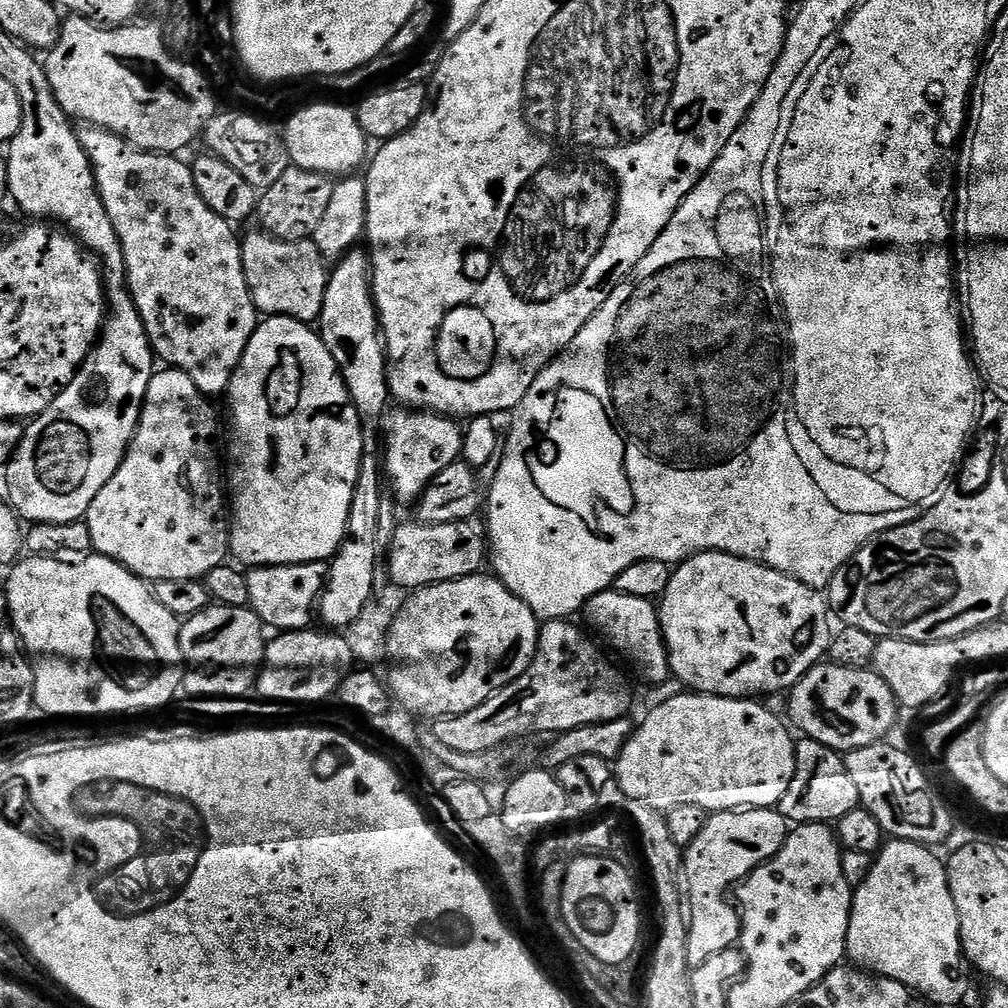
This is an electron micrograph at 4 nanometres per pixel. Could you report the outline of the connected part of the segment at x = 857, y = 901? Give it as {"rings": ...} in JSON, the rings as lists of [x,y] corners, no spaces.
{"rings":[[[895,838],[880,848],[865,880],[854,888],[846,956],[861,969],[902,982],[929,1005],[960,1004],[968,996],[969,969],[960,946],[958,910],[950,894],[948,869],[945,861],[932,852],[935,851],[931,847],[916,844],[913,840]]]}

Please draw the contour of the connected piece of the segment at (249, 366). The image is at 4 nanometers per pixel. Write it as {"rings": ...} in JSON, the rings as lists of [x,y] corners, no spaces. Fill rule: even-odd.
{"rings":[[[270,316],[261,319],[242,354],[242,362],[237,366],[228,384],[227,400],[228,416],[232,419],[232,437],[228,440],[228,464],[226,460],[226,488],[230,493],[231,555],[248,564],[249,569],[279,564],[309,564],[315,560],[331,561],[348,531],[350,502],[354,498],[354,486],[358,482],[360,459],[364,453],[364,431],[360,425],[358,410],[346,390],[334,358],[330,358],[330,350],[326,350],[322,342],[319,331],[289,316]]]}

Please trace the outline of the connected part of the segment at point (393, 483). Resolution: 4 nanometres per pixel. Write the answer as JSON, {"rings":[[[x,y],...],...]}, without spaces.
{"rings":[[[404,406],[397,409],[397,412],[389,411],[382,424],[382,468],[386,473],[391,495],[397,501],[416,502],[425,486],[439,472],[461,459],[464,437],[461,425],[456,425],[459,423],[455,419],[435,412],[409,410]]]}

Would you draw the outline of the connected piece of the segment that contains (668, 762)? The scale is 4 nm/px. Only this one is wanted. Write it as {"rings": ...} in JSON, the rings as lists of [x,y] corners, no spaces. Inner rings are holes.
{"rings":[[[684,694],[688,696],[672,696],[664,700],[644,721],[635,725],[632,735],[625,742],[624,748],[614,761],[614,784],[628,795],[629,801],[637,800],[650,806],[655,812],[666,814],[671,808],[678,806],[702,806],[706,813],[735,812],[746,808],[776,808],[780,799],[786,794],[790,782],[794,778],[796,769],[796,745],[788,733],[789,725],[779,720],[768,708],[763,708],[763,703],[752,698],[737,698],[734,696],[706,696],[703,694]]]}

